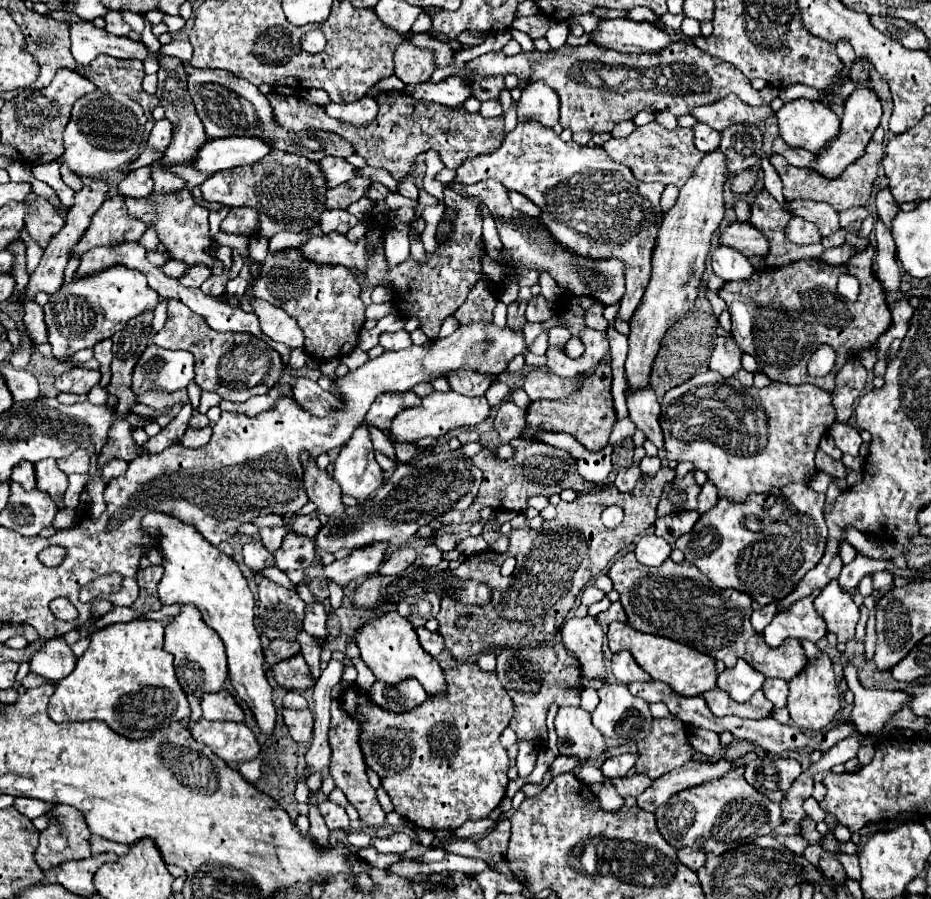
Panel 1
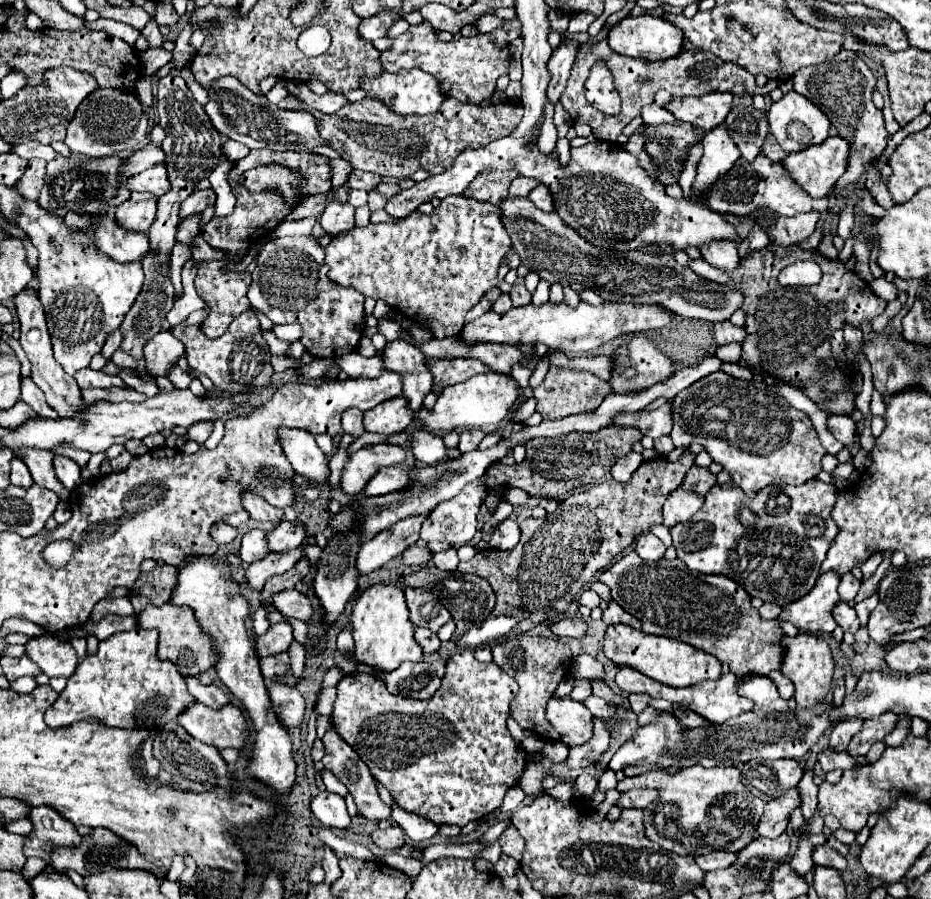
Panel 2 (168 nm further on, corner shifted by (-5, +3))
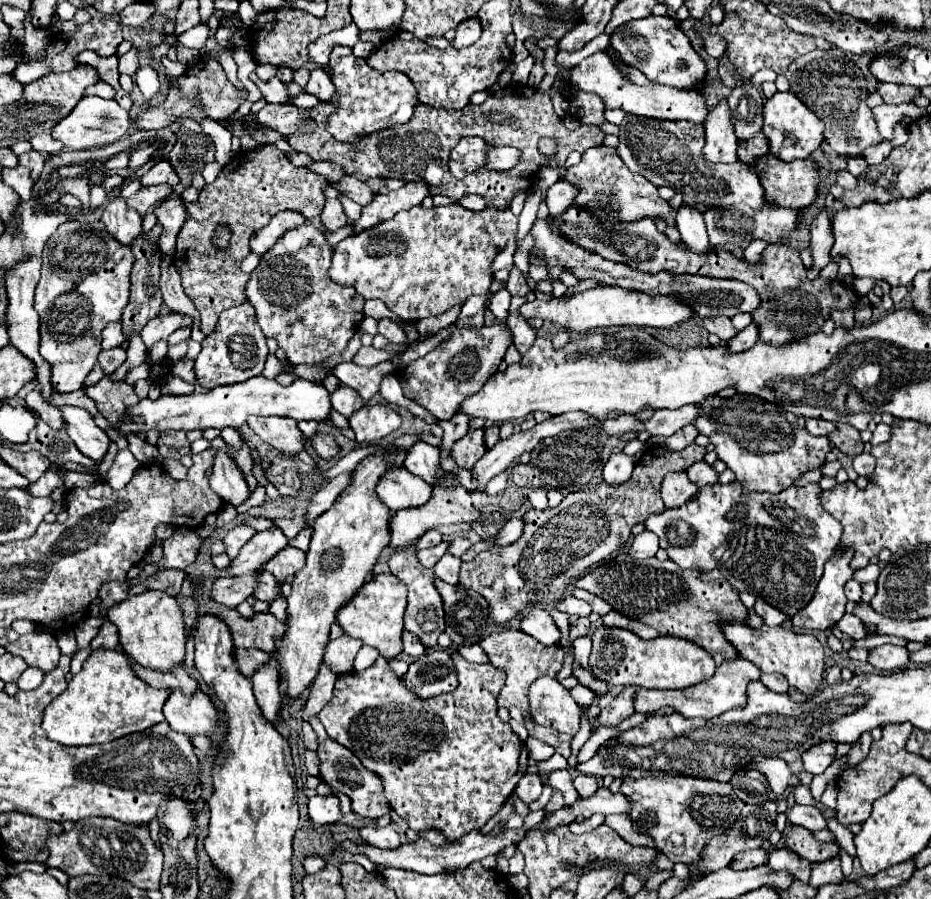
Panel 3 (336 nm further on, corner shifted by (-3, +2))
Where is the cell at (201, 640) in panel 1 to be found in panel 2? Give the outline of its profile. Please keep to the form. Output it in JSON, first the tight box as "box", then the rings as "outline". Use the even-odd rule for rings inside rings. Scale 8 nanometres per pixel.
{"box":[137,602,213,678],"outline":[[[165,602],[163,606],[149,606],[137,614],[137,626],[159,630],[157,656],[161,660],[171,660],[185,678],[199,676],[201,672],[213,668],[213,644],[209,644],[209,636],[201,632],[201,626],[197,624],[197,618],[189,606],[173,606],[171,602]]]}

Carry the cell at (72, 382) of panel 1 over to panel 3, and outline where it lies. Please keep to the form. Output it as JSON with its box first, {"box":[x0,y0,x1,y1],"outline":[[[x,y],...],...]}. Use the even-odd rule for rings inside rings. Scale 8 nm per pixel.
{"box":[85,377,139,423],"outline":[[[103,377],[95,387],[85,389],[85,393],[97,403],[99,413],[111,423],[123,417],[123,409],[139,403],[139,397],[133,391],[133,385],[121,381],[113,383],[109,377]]]}

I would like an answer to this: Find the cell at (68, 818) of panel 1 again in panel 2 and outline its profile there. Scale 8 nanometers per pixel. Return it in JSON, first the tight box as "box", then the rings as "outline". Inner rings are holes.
{"box":[23,806,81,864],"outline":[[[45,806],[31,808],[29,818],[33,822],[33,832],[29,834],[29,840],[25,842],[23,848],[23,854],[27,858],[35,856],[49,864],[49,852],[53,852],[53,848],[59,846],[75,848],[77,844],[81,844],[81,836],[77,834],[77,828],[69,824],[69,820],[65,820],[63,816],[57,816],[53,808],[45,808]]]}

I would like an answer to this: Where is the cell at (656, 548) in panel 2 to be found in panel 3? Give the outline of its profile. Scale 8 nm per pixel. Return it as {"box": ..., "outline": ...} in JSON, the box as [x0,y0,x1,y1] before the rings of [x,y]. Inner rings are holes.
{"box":[629,531,659,559],"outline":[[[645,531],[633,539],[629,547],[629,555],[635,559],[649,559],[649,557],[655,557],[657,549],[659,549],[659,539],[655,537],[655,533]]]}

